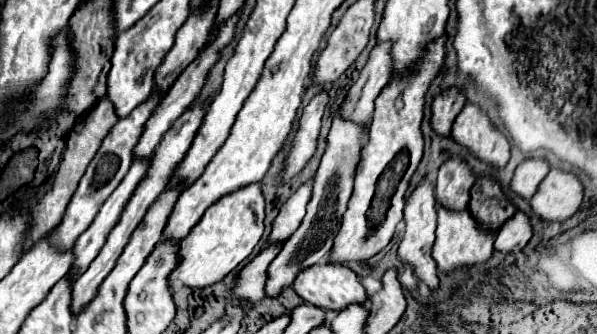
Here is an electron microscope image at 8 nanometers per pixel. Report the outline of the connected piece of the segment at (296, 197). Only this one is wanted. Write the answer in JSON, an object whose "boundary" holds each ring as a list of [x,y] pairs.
{"boundary":[[[314,179],[300,185],[298,191],[282,205],[278,217],[272,223],[272,233],[262,249],[270,247],[270,245],[284,245],[288,241],[288,237],[300,227],[300,221],[306,213],[306,205],[312,197],[312,187],[314,187]]]}

